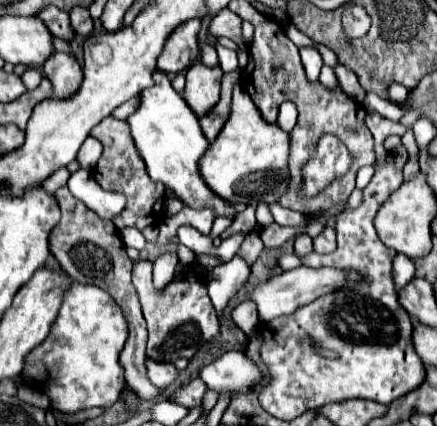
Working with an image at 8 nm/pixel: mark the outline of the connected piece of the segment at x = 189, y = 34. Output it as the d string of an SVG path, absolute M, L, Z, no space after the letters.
M192 19L182 23L166 41L166 47L158 59L158 69L164 73L182 73L190 65L196 63L200 49L198 49L198 31L200 21Z

